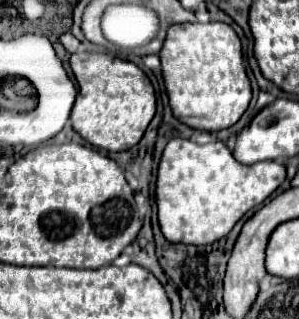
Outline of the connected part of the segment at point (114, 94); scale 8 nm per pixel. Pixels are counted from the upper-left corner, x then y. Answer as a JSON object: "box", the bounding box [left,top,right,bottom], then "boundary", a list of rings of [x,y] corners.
{"box":[71,52,157,152],"boundary":[[[75,52],[71,70],[79,84],[77,104],[71,112],[73,130],[89,144],[109,152],[123,152],[139,144],[157,108],[155,90],[147,74],[129,60],[99,52]]]}

